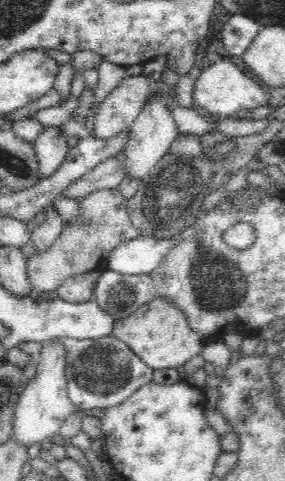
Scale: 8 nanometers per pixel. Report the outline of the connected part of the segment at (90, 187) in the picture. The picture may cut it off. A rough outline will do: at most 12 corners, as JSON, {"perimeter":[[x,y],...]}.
{"perimeter":[[106,157],[72,182],[64,197],[84,200],[94,191],[117,188],[120,160]]}

